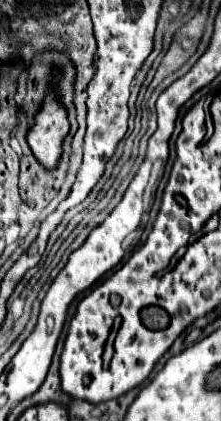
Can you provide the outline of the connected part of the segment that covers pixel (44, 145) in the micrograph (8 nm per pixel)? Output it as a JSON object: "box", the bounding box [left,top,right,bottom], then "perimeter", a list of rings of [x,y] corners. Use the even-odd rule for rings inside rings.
{"box":[28,93,68,169],"perimeter":[[[48,93],[40,113],[36,115],[36,123],[28,133],[28,143],[36,159],[46,169],[54,169],[58,165],[62,153],[62,139],[66,133],[68,133],[66,109],[56,97],[56,93]]]}

